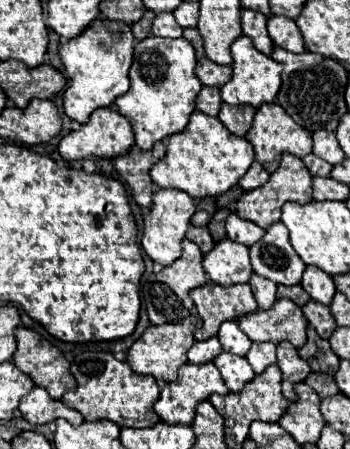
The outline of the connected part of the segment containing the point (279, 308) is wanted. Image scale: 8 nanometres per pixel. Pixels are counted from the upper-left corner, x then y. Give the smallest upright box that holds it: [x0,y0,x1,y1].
[237,298,307,348]

